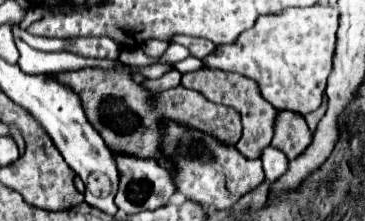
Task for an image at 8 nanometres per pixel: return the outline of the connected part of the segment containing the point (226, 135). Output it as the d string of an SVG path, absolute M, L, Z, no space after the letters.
M82 68L76 72L54 74L60 84L72 88L82 102L84 114L94 130L108 142L108 148L116 154L128 154L138 158L152 158L166 170L174 168L166 156L162 156L162 120L174 120L182 126L190 126L208 136L214 136L220 144L236 144L242 134L240 116L234 108L208 102L200 92L188 88L170 88L166 92L150 92L132 80L130 70L102 70Z

